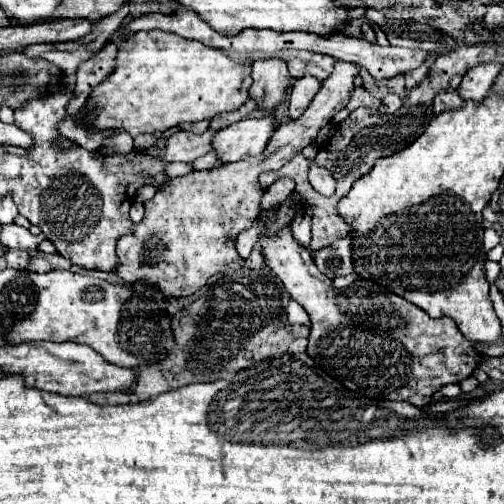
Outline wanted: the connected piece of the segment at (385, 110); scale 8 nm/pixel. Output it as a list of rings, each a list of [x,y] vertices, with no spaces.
[[[389,94],[389,96],[383,98],[383,102],[381,102],[381,106],[379,106],[379,112],[381,112],[381,114],[393,114],[393,112],[397,112],[399,108],[401,108],[401,98],[395,96],[395,94]]]

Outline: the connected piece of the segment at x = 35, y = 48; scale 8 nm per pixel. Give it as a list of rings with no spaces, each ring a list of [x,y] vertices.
[[[125,2],[125,6],[121,6],[121,10],[117,10],[111,16],[101,18],[89,34],[85,34],[83,38],[77,40],[69,40],[69,42],[55,42],[55,44],[33,44],[23,48],[23,54],[29,54],[31,58],[45,58],[51,64],[59,66],[65,74],[75,74],[79,62],[89,60],[95,52],[99,52],[103,48],[103,44],[109,40],[109,36],[123,24],[125,16],[129,14],[129,6]]]

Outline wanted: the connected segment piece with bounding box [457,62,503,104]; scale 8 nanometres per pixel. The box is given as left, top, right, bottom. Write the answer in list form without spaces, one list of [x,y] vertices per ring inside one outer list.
[[[489,62],[489,64],[479,64],[479,66],[475,66],[475,68],[471,68],[465,76],[463,76],[463,80],[461,80],[461,84],[459,84],[459,96],[463,98],[463,100],[471,100],[471,102],[475,102],[475,104],[479,104],[485,96],[487,96],[487,92],[491,90],[491,84],[495,82],[495,78],[497,78],[497,74],[501,72],[501,64],[497,64],[497,62]]]

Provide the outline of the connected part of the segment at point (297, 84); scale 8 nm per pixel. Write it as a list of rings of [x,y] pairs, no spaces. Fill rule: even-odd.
[[[309,74],[293,82],[291,100],[289,100],[289,116],[291,116],[291,120],[301,118],[301,114],[307,110],[307,106],[311,104],[311,100],[319,92],[319,88],[321,88],[321,82],[317,78],[311,78]]]

